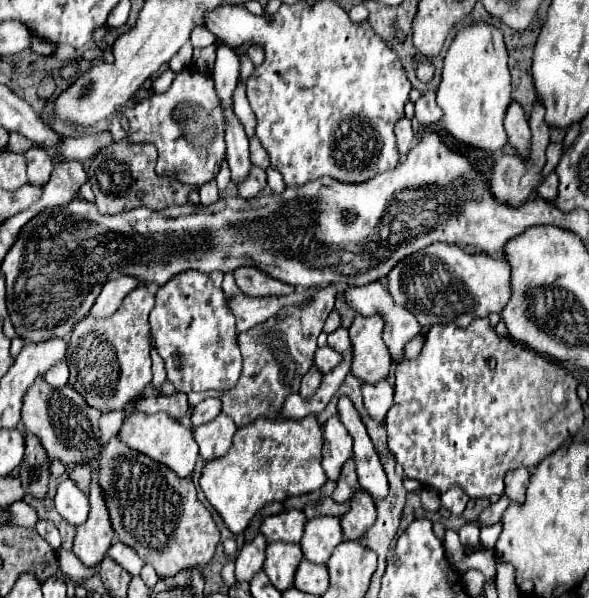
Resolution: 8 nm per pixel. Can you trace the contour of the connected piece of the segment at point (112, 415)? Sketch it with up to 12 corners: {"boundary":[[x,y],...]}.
{"boundary":[[124,413],[100,417],[100,445],[120,431]]}

